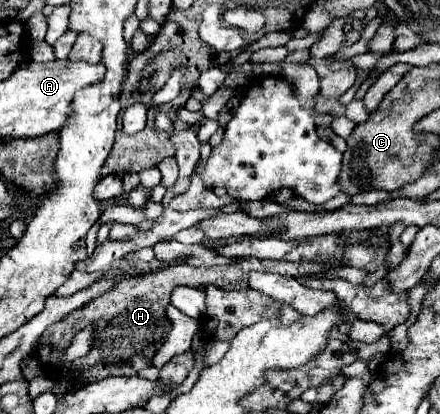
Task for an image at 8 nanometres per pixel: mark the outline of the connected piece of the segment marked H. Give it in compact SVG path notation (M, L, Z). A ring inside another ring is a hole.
M243 257L237 259L231 265L221 265L221 267L193 267L187 263L177 263L163 267L153 273L145 273L139 277L125 279L105 291L103 295L91 299L83 307L71 311L67 317L63 317L59 323L53 323L47 331L37 341L37 347L27 355L29 359L37 359L43 367L43 373L51 377L53 381L65 381L71 385L87 385L95 383L105 377L131 377L137 375L139 371L147 369L153 365L153 355L155 355L155 345L163 339L167 331L167 305L169 297L175 287L185 285L185 287L207 287L215 285L225 291L237 291L245 289L249 281L251 271L261 271L261 273L279 273L283 277L293 277L299 279L303 275L313 275L313 273L325 273L331 269L343 267L341 261L327 261L327 263L317 263L317 261L277 261L277 259L251 259ZM87 325L95 325L93 331L93 345L91 351L71 363L65 361L65 351L71 345L73 337L85 329Z

